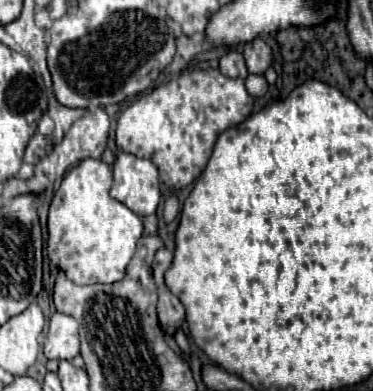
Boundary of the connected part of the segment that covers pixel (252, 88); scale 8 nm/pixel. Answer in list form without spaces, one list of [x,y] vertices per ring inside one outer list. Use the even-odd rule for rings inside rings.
[[[250,74],[246,78],[246,88],[248,88],[248,92],[252,96],[264,96],[264,92],[268,88],[268,82],[266,82],[266,78],[262,74]]]

